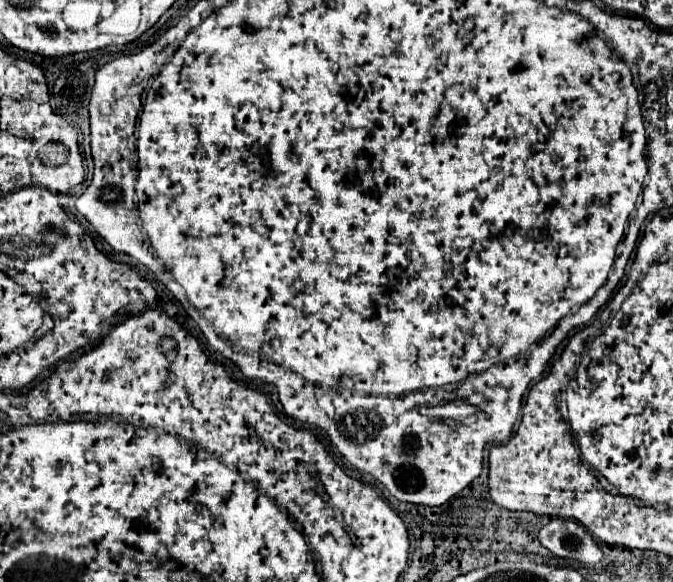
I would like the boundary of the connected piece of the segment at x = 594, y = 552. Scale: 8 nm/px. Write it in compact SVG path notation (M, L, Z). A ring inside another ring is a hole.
M552 518L546 526L540 528L538 540L552 554L574 560L580 564L598 564L602 560L602 550L588 534L584 526L574 520Z

